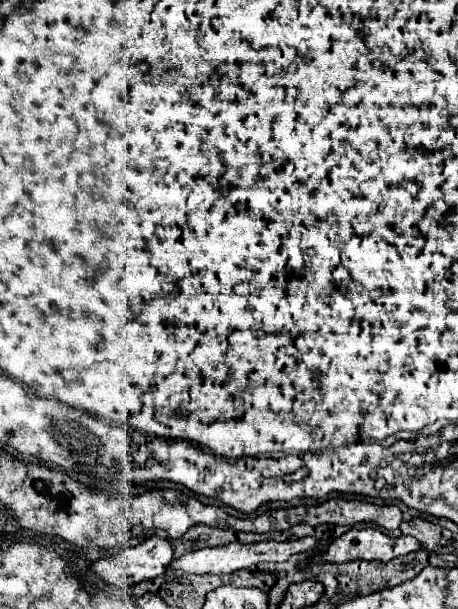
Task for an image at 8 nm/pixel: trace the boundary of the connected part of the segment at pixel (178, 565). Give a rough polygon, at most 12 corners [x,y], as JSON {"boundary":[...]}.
{"boundary":[[293,541],[231,543],[191,551],[167,569],[227,575],[261,561],[287,561],[319,545]]}

